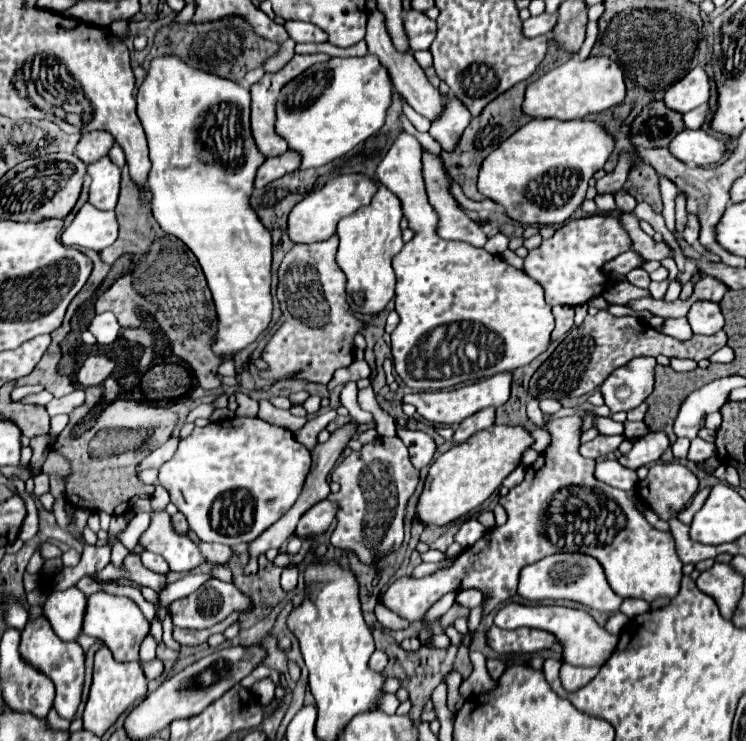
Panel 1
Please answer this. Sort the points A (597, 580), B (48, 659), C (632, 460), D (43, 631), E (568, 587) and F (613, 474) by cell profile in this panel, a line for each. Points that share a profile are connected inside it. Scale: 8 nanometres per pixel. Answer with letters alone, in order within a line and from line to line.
A E
B D
C
F

